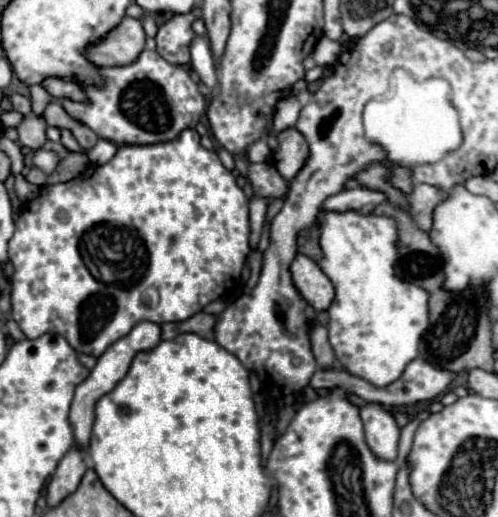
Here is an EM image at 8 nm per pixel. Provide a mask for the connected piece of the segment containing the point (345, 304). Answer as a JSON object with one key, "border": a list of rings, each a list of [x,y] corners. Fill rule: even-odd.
{"border":[[[324,212],[318,214],[320,246],[324,258],[322,272],[334,284],[336,296],[328,308],[328,340],[334,348],[336,360],[354,376],[368,380],[376,388],[384,388],[400,378],[408,362],[418,356],[418,342],[428,326],[428,292],[414,284],[402,282],[394,274],[396,262],[396,222],[386,216],[358,214],[358,212]]]}

